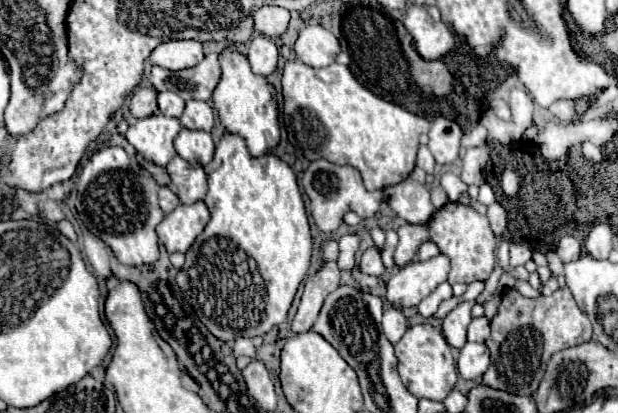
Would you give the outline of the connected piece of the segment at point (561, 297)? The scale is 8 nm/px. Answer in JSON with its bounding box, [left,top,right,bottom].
[483,287,591,395]

